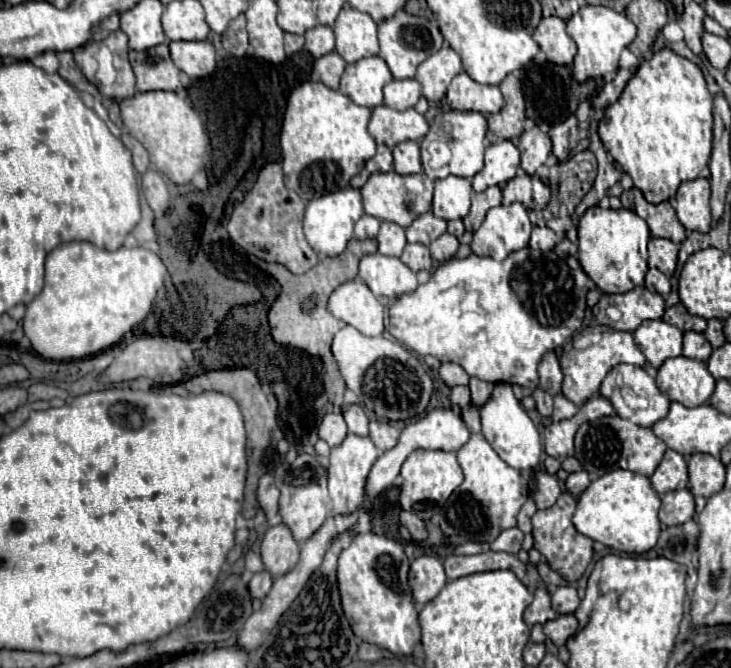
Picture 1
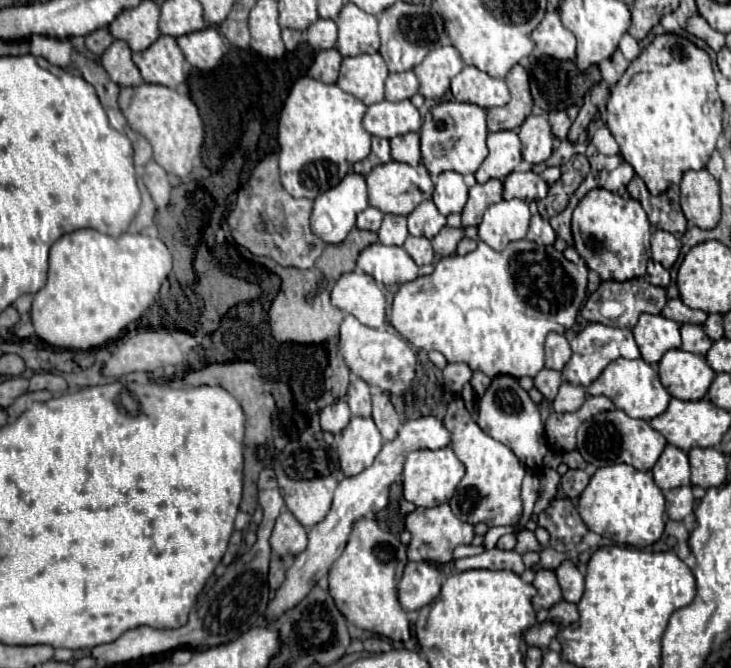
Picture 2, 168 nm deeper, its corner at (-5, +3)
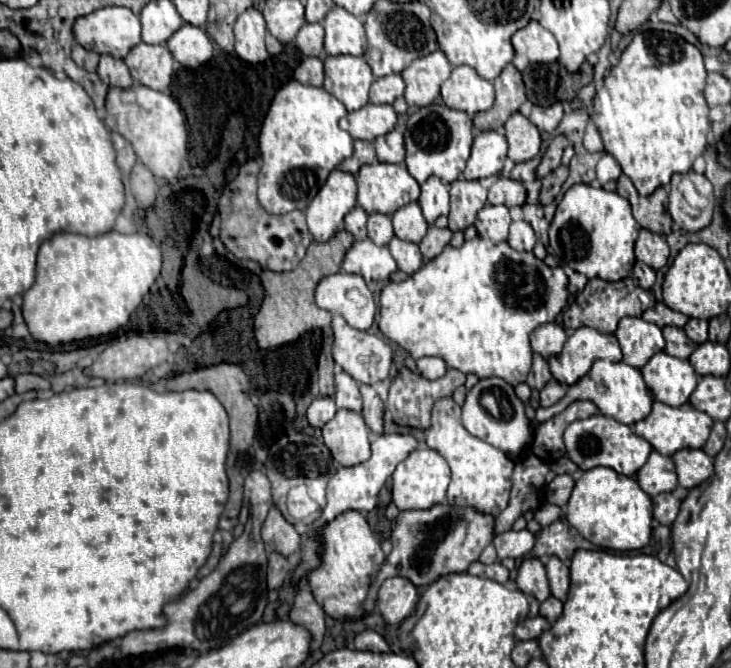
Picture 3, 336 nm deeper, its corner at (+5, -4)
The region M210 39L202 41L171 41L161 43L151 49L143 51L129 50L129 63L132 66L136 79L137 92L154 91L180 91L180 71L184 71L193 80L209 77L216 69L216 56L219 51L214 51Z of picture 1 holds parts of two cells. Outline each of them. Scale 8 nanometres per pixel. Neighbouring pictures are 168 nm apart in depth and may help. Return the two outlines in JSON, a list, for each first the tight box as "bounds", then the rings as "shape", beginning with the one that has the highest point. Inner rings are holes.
[{"bounds":[168,39,219,81],"shape":[[[210,39],[168,42],[172,62],[192,81],[209,77],[216,69],[216,56],[219,51],[214,51],[210,42]]]},{"bounds":[129,43,182,92],"shape":[[[168,43],[143,51],[129,50],[129,63],[135,75],[137,92],[182,89],[180,70],[172,62]]]}]

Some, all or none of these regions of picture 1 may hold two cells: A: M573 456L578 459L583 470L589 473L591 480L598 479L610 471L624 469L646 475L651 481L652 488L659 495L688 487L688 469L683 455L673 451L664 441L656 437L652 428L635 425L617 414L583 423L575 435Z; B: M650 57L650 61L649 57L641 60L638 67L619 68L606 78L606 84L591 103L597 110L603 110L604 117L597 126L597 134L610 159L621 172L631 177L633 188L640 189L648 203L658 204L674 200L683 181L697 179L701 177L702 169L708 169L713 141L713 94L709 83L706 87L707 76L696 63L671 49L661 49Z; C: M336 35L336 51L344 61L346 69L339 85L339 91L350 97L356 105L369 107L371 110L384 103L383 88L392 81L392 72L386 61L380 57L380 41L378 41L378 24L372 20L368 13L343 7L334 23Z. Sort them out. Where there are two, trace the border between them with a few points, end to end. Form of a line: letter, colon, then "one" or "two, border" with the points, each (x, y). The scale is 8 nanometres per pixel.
A: two, border (669, 448), (663, 453), (655, 471), (649, 478)
B: two, border (638, 67), (625, 84), (618, 98), (602, 109)
C: two, border (379, 57), (375, 54), (347, 64)

